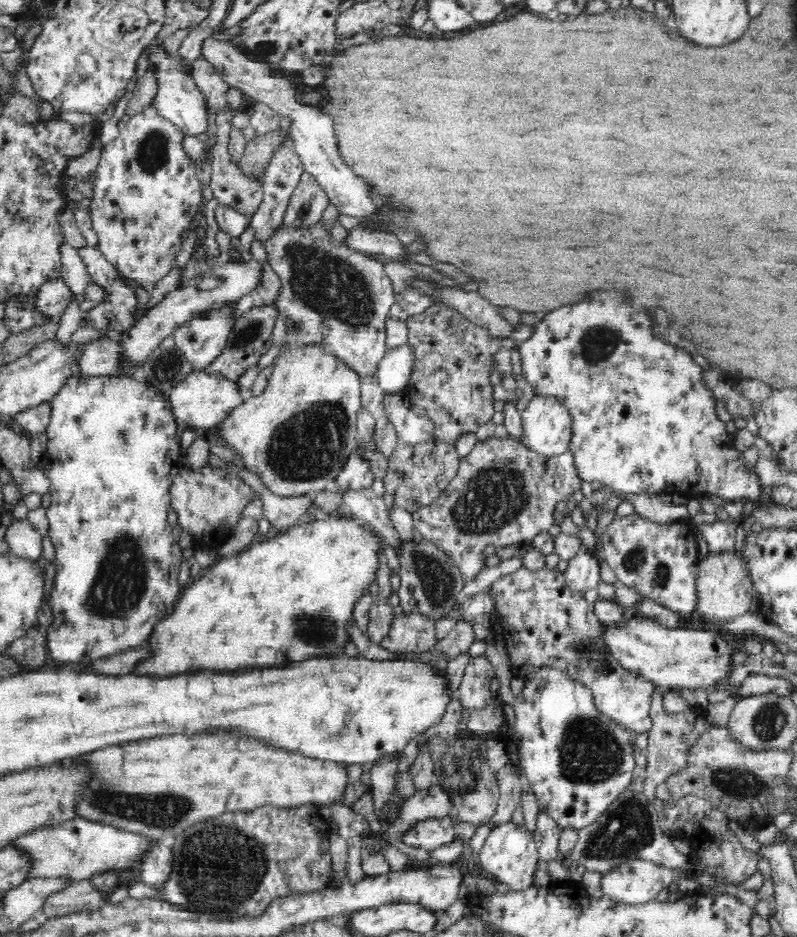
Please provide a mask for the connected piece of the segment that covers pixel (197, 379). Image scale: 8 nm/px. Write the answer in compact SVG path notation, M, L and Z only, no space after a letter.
M204 371L190 373L180 384L171 388L166 394L172 415L178 426L186 424L188 429L197 430L203 434L213 431L224 418L244 402L244 396L238 390L238 385L224 377Z

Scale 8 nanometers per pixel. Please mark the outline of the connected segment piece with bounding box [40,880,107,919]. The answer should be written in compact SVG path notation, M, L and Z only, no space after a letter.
M82 880L50 895L44 902L40 917L50 919L81 911L96 911L106 898L89 881Z

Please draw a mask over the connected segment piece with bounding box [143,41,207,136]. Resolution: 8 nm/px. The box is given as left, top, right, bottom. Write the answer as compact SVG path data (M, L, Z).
M161 44L146 45L143 57L149 64L156 68L156 80L158 80L158 93L153 98L151 105L158 111L162 118L175 124L184 134L202 134L207 131L206 103L204 95L196 87L196 83L190 74L184 71L184 64L178 58L172 58Z

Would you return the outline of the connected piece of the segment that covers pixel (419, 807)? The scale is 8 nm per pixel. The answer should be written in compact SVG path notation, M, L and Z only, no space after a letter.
M432 785L424 790L416 789L414 794L404 801L399 817L387 830L387 836L400 838L408 828L412 828L412 824L432 818L432 816L444 817L448 812L453 811L450 796L442 786Z

